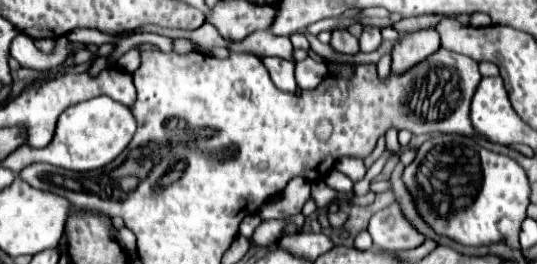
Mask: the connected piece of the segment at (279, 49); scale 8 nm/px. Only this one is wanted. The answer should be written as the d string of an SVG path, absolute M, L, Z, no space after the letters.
M268 30L262 32L254 32L248 38L240 40L240 42L230 42L228 50L232 52L252 52L252 54L260 54L260 56L280 56L286 60L292 60L292 44L290 38L286 36L276 36Z

